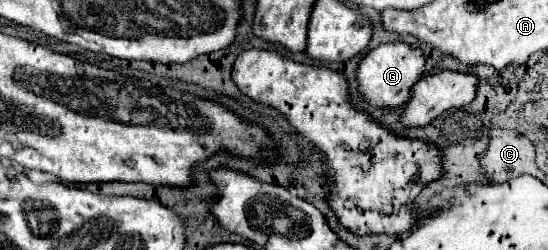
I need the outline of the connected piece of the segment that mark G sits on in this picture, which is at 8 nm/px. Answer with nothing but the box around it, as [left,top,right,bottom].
[357,41,425,107]

